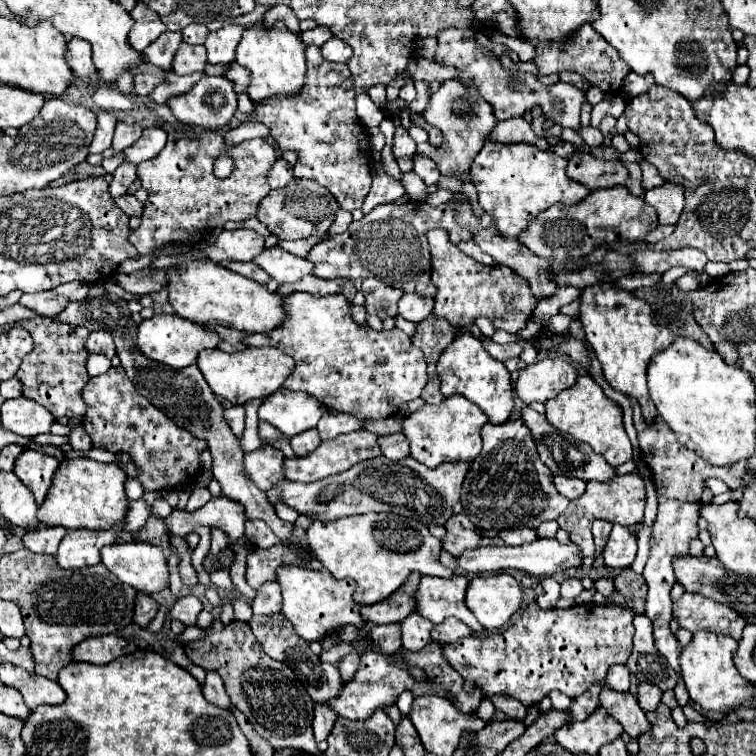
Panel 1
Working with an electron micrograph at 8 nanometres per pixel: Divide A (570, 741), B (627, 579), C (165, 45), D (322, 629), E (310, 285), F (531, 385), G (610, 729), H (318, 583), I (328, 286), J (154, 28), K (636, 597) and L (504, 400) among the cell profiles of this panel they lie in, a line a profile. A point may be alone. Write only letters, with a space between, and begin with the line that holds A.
A G
B K
C
D H
E I
F
J
L

